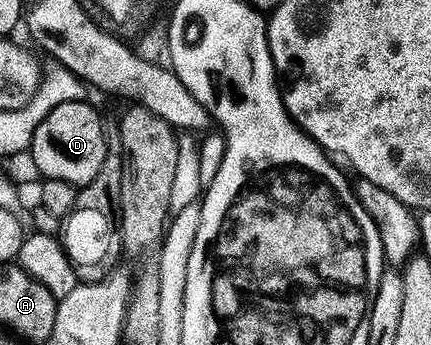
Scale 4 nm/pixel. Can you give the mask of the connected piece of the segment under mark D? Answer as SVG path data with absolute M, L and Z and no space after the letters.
M89 102L58 104L37 126L30 151L44 178L61 178L79 188L98 176L98 168L102 168L102 160L108 155L108 139L99 112Z

